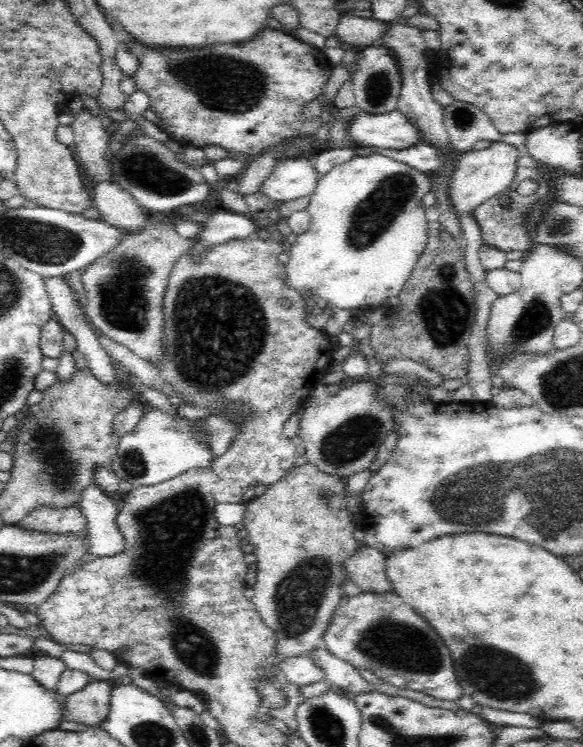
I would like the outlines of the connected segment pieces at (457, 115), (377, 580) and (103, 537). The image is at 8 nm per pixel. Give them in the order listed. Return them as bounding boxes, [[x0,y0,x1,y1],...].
[[444,100,529,155],[345,547,393,592],[78,484,124,557]]

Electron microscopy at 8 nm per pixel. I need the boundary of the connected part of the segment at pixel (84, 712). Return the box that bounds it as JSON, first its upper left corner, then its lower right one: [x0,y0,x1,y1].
[63,680,112,727]

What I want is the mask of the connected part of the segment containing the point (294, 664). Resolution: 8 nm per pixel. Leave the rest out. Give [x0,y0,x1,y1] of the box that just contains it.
[278,655,326,687]

